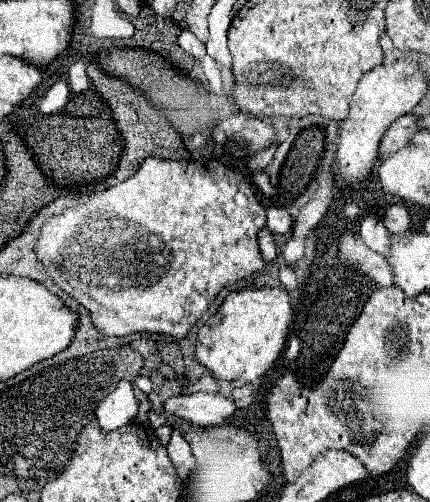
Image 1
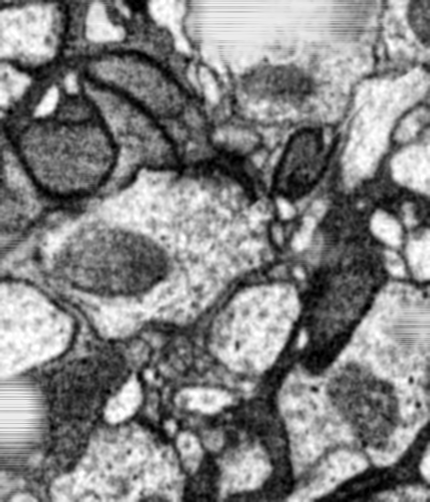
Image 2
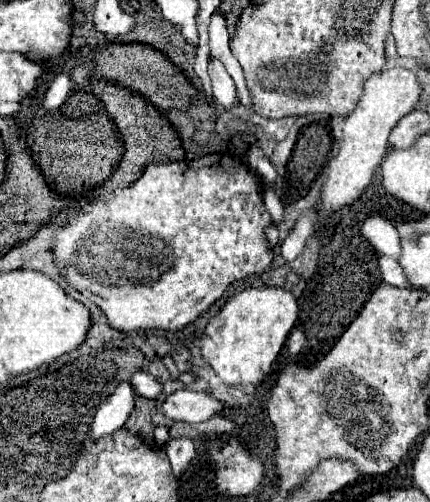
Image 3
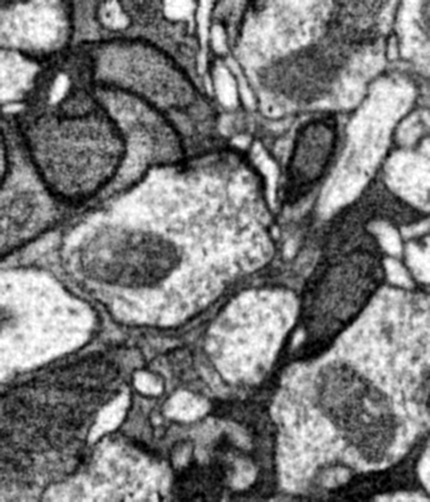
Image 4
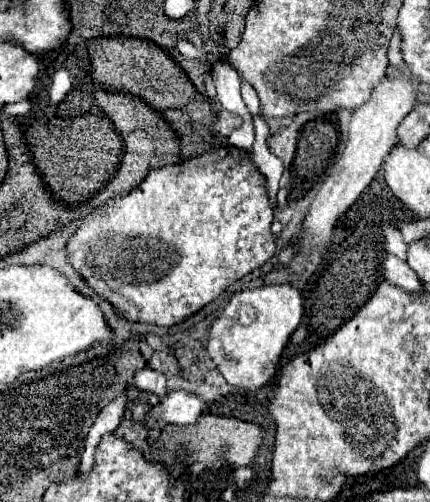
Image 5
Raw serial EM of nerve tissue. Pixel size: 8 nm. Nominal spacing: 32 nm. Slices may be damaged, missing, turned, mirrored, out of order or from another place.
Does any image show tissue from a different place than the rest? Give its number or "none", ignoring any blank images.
none

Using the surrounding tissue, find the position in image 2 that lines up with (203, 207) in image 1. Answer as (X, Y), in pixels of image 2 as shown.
(195, 214)

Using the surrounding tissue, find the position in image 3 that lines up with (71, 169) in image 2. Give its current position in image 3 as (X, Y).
(79, 162)

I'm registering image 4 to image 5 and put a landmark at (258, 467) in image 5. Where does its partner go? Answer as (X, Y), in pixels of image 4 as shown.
(258, 467)

